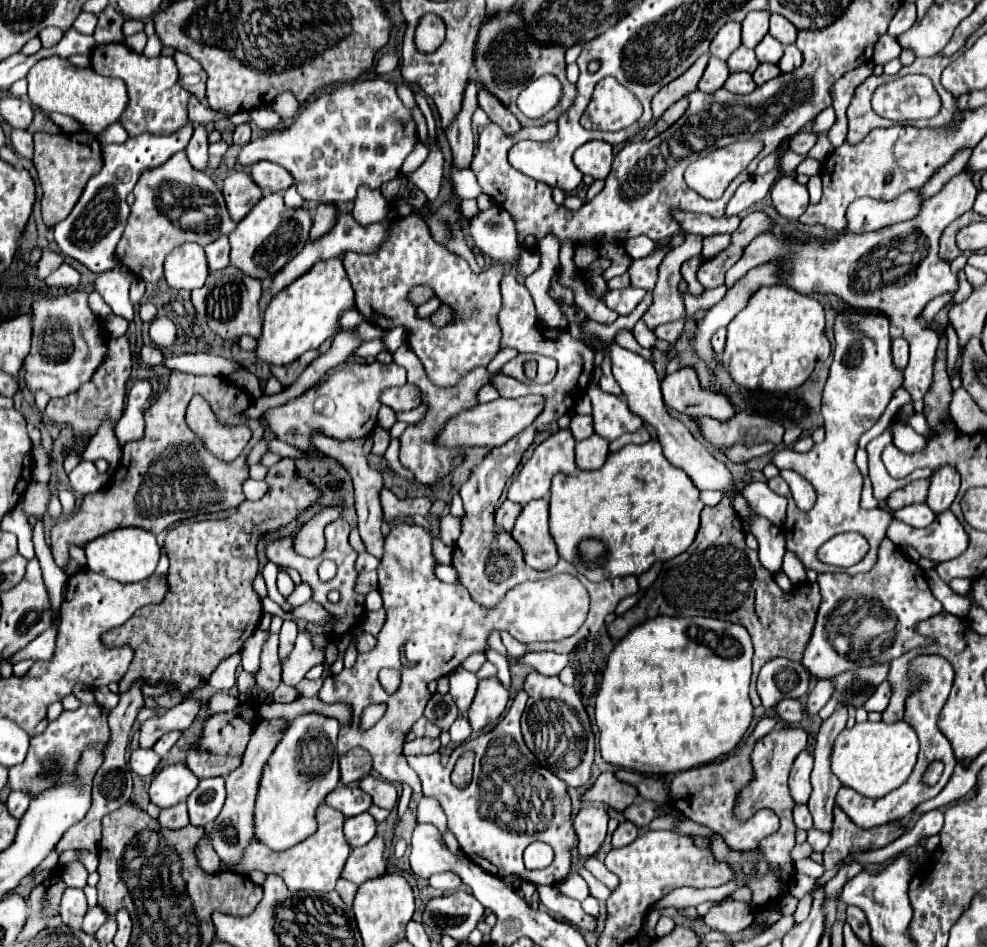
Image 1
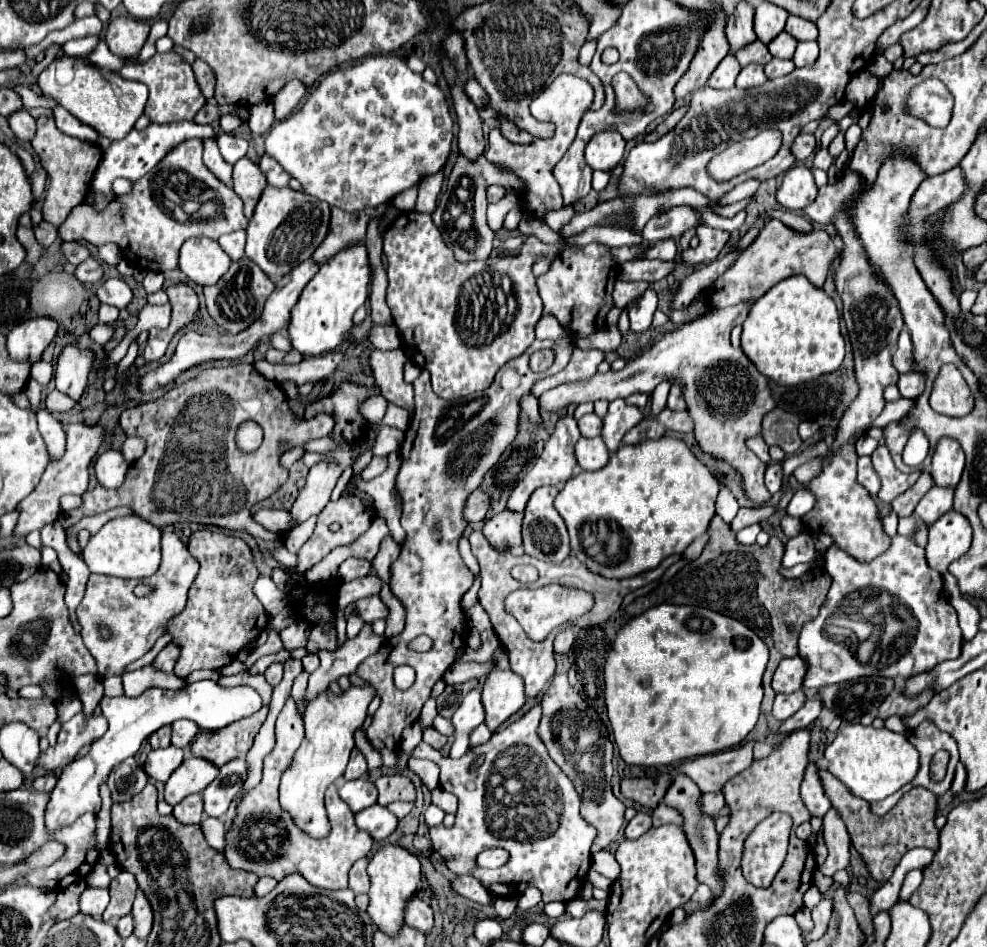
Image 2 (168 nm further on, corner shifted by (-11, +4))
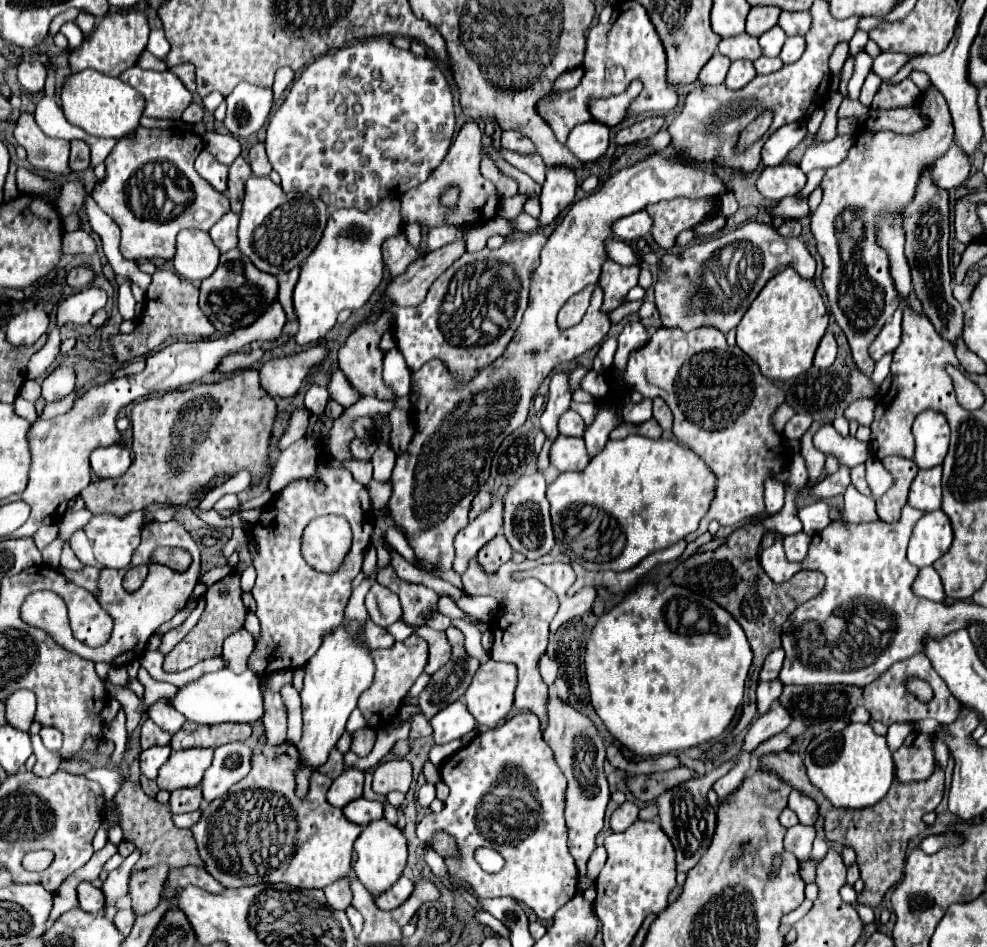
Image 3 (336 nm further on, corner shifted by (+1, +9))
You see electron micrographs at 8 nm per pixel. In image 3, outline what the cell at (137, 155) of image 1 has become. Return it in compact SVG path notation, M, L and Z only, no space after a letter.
M84 136L84 140L90 144L90 152L92 152L92 166L102 164L108 154L114 150L114 146L118 144L116 138L96 138L96 136Z

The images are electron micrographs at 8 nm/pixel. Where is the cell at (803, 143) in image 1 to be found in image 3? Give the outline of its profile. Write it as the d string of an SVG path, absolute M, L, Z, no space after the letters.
M786 124L776 134L772 134L762 148L764 166L778 166L784 162L790 150L794 150L806 136L806 124Z

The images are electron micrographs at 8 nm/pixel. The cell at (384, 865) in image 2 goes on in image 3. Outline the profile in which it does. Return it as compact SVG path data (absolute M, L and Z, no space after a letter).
M384 818L364 828L364 832L358 836L354 844L354 852L356 852L356 862L352 870L358 876L358 880L364 884L364 888L372 894L372 898L392 888L396 880L402 876L402 870L406 868L406 856L408 856L406 838L398 826L392 826Z

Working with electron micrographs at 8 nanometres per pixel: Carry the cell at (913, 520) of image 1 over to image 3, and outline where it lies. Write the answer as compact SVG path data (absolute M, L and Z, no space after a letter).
M940 466L932 468L932 470L918 470L918 476L914 478L914 482L910 486L908 506L918 508L922 512L938 510L940 504L942 504L940 476L942 476Z

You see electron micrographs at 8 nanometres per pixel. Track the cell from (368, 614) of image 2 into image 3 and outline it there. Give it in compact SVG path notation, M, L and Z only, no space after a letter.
M372 584L372 588L366 594L366 610L370 618L380 624L382 628L394 624L402 616L400 600L394 592L380 584Z

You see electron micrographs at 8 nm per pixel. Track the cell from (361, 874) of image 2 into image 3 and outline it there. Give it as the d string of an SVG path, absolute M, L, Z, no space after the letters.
M344 876L344 878L336 880L328 888L324 888L324 892L326 892L326 900L328 900L328 904L332 904L332 908L346 910L350 906L350 902L352 902L350 876Z

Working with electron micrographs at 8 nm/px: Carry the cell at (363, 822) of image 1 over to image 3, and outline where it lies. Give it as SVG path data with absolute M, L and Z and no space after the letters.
M358 798L350 804L344 806L344 816L358 824L358 826L366 826L374 820L382 820L384 818L384 804L376 802L376 800L366 800L366 798Z

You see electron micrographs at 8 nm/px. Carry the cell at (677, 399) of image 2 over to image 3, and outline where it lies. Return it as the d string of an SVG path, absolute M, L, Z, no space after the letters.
M654 398L654 418L660 422L664 430L672 428L672 412L662 398Z

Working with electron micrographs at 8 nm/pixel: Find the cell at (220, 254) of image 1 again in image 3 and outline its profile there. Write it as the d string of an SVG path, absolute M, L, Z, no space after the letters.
M228 212L212 230L210 230L210 238L214 240L216 248L220 252L228 252L232 248L236 248L238 238L236 238L236 230L238 230L238 214Z

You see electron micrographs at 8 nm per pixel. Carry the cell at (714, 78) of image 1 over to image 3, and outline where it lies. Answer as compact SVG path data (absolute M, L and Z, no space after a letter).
M716 52L716 54L706 62L706 66L700 70L698 80L700 80L702 84L722 84L724 78L726 78L728 66L730 66L730 60L728 60L724 54Z

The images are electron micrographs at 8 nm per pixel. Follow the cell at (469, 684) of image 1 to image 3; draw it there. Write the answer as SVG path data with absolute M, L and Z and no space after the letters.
M456 700L454 704L448 704L444 710L440 710L432 720L434 728L434 740L438 746L444 746L452 740L458 740L466 732L470 732L476 726L476 720L470 716L464 700Z

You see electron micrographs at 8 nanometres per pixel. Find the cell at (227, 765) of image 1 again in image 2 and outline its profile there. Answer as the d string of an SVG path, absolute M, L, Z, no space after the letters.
M264 705L252 717L236 721L224 729L200 731L190 745L190 753L194 757L208 759L216 767L222 767L224 763L236 757L244 757L254 743L258 729L266 721L266 715L268 715L268 705Z

